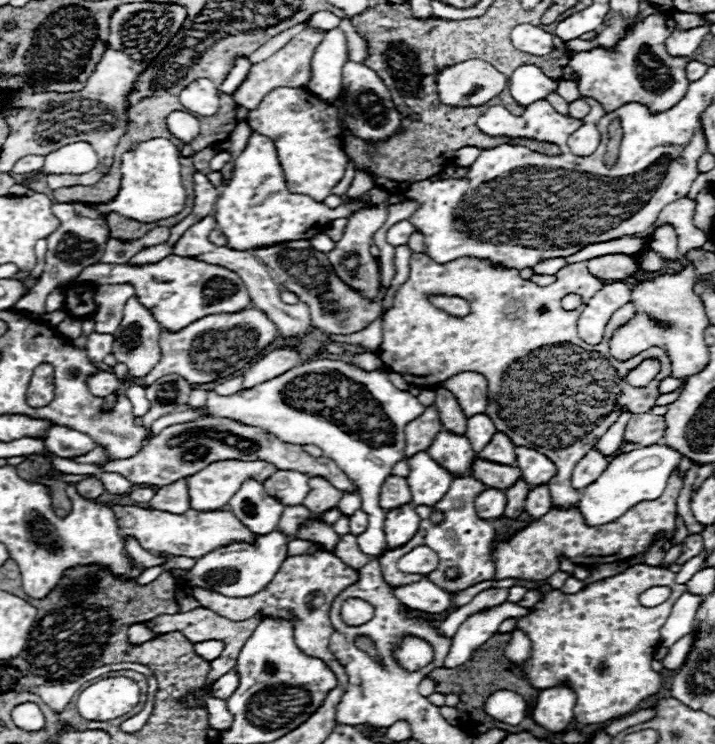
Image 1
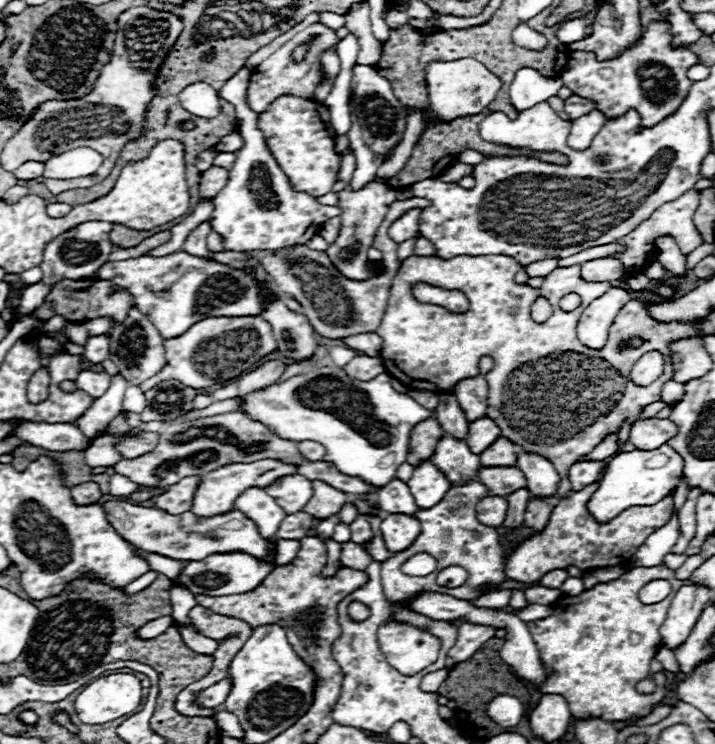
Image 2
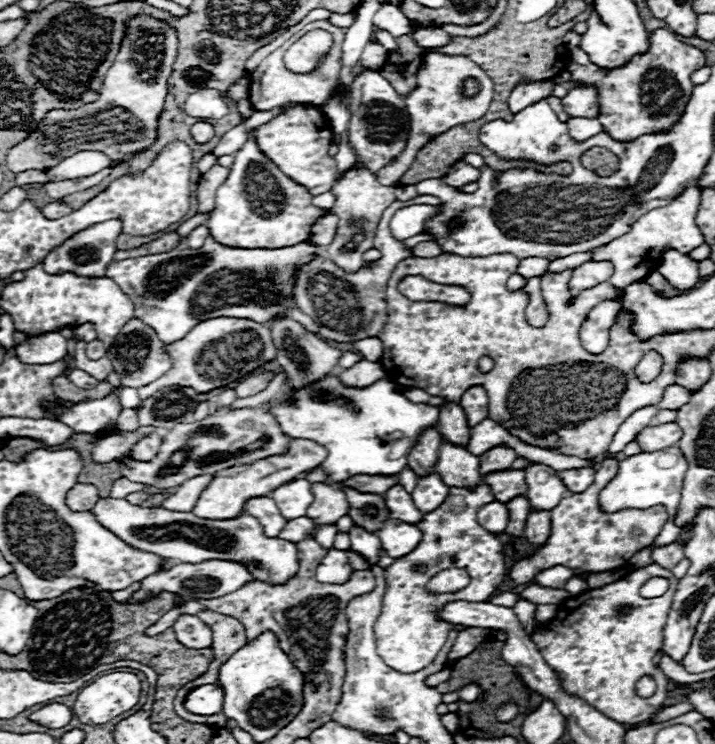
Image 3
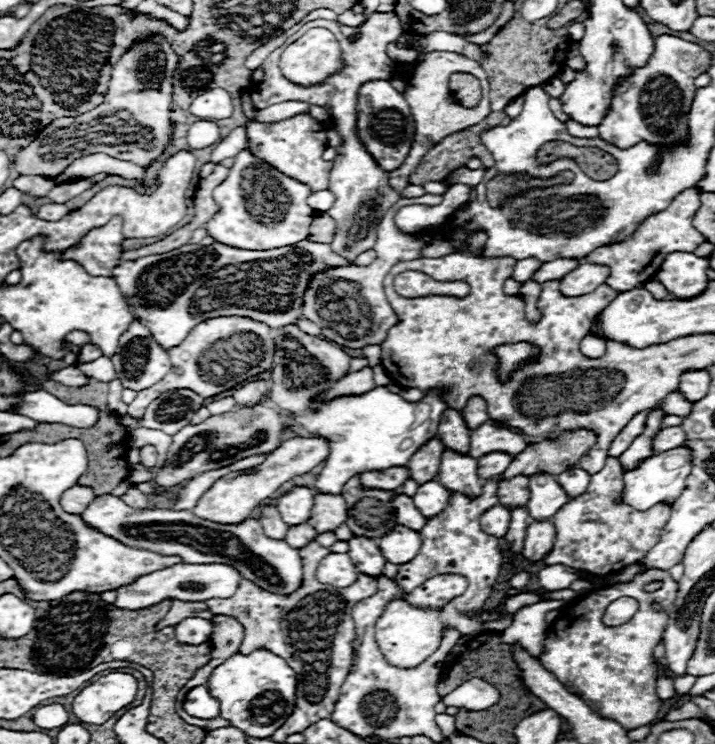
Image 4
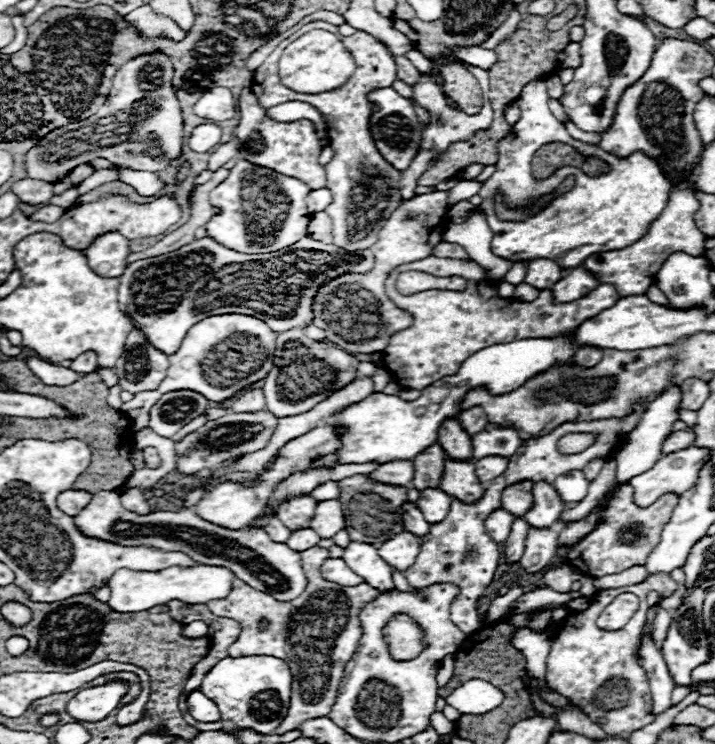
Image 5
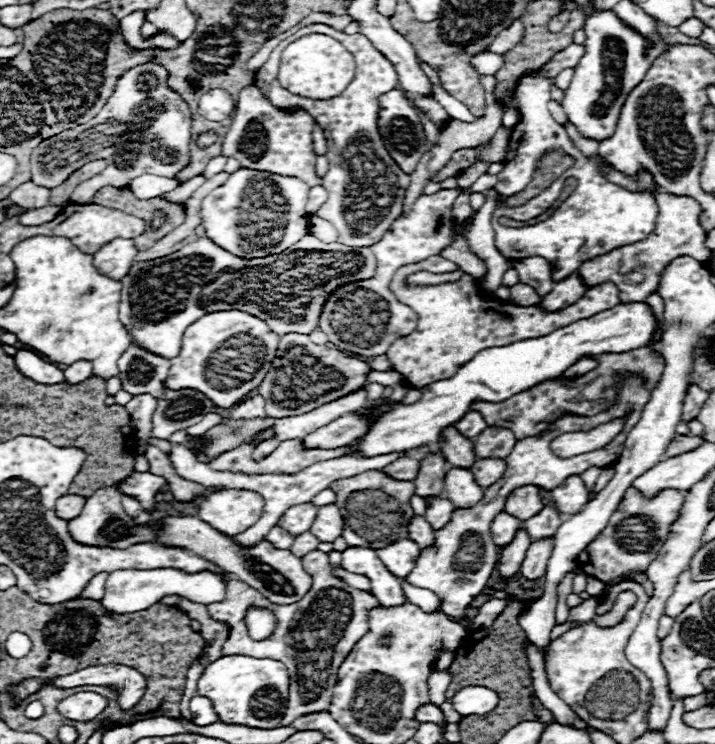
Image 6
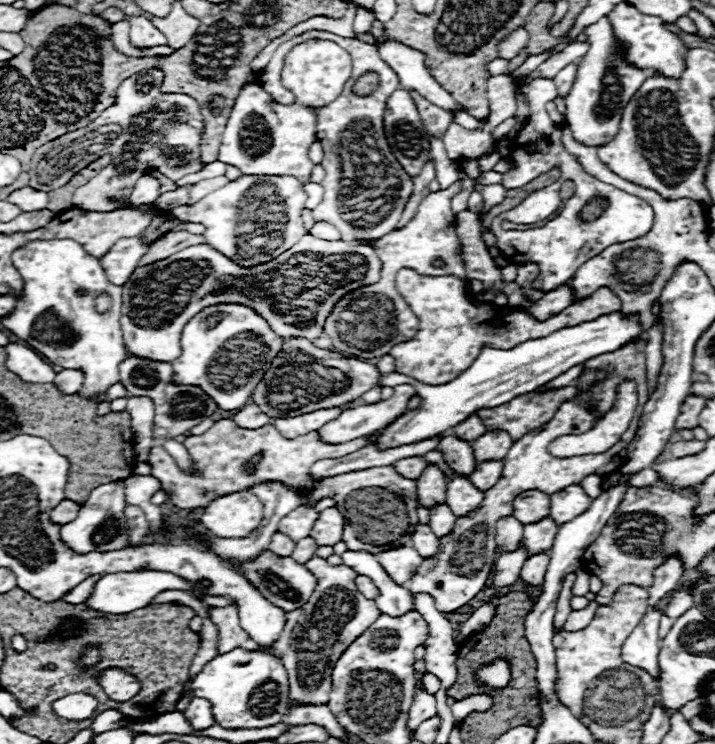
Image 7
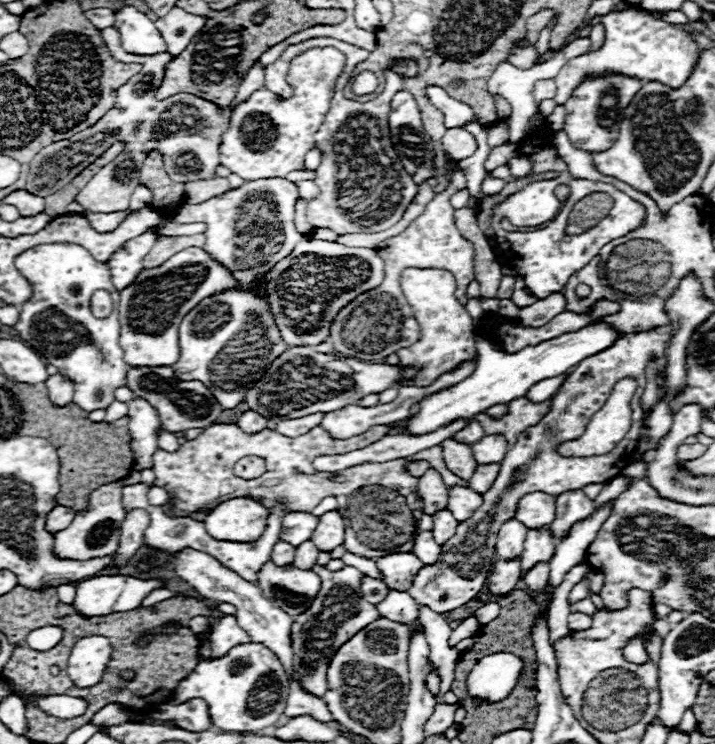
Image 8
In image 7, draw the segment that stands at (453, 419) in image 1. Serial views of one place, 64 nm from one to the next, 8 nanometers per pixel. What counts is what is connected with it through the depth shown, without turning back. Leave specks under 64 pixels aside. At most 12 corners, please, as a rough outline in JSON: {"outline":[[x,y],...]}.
{"outline":[[444,436],[438,450],[464,476],[476,468],[470,442]]}

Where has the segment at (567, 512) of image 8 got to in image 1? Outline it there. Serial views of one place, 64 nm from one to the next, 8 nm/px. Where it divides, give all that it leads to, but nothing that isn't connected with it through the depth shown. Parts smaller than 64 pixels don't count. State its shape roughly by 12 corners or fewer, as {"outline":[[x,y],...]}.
{"outline":[[594,446],[572,470],[576,490],[592,484],[610,458]]}

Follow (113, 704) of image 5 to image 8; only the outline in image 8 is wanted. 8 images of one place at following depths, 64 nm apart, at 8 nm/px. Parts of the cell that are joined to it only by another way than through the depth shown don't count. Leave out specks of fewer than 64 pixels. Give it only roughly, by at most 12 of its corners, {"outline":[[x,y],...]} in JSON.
{"outline":[[48,696],[38,706],[56,718],[82,716],[86,700]]}

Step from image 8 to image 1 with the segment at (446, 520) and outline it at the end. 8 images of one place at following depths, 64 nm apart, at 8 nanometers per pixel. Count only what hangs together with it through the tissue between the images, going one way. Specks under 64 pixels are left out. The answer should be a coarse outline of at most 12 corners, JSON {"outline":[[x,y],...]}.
{"outline":[[428,452],[406,458],[414,504],[436,504],[452,474]]}

